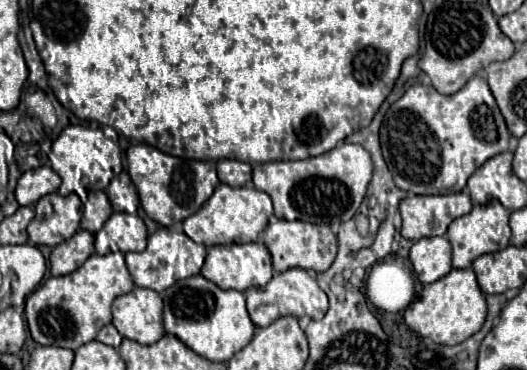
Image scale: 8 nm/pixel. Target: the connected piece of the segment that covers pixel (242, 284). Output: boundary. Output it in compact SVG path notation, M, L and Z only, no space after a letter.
M255 241L255 243L245 243L245 245L215 245L209 249L205 265L201 269L201 275L221 289L235 289L235 291L245 291L249 287L265 287L273 275L271 267L271 255L265 243Z

